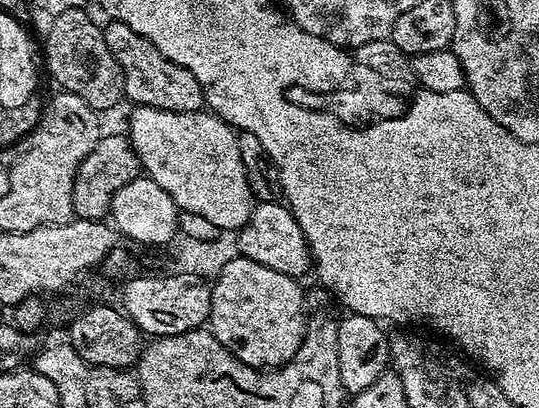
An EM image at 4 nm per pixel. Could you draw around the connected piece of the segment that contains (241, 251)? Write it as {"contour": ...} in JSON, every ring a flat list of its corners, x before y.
{"contour":[[281,201,258,202,248,220,236,232,238,238,237,253,248,260,256,260,256,264,271,266,276,272,284,272,289,278,302,280,312,270,310,249,306,243,300,224,296,224,296,216,289,206]]}

